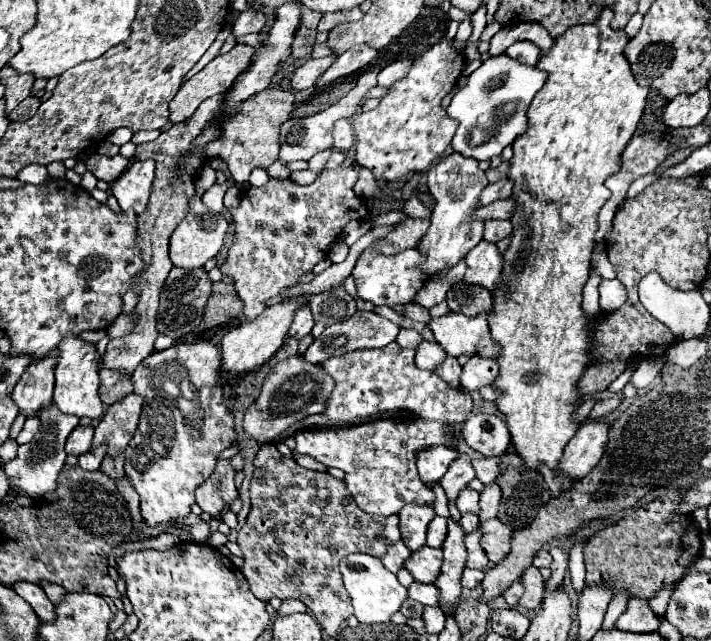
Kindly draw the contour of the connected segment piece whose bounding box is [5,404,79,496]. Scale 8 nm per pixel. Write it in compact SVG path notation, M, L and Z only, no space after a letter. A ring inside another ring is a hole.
M55 404L43 406L37 412L37 418L41 420L39 434L35 434L31 442L19 446L19 456L15 460L11 460L9 464L5 464L5 472L11 480L11 488L19 488L29 494L43 496L47 492L53 492L57 486L57 476L59 476L59 472L65 464L65 458L67 458L65 440L71 434L71 430L79 424L79 418L63 414Z

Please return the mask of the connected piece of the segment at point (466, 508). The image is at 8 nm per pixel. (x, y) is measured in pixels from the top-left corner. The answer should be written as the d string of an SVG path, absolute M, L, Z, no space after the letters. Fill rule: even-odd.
M463 488L455 500L457 510L461 514L479 514L479 492L471 488Z

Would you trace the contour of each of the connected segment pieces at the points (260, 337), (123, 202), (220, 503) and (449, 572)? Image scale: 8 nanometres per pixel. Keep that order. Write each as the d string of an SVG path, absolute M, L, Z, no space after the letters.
M297 296L297 298L285 298L279 304L273 304L269 308L265 308L265 312L261 312L257 316L257 320L247 320L245 324L241 324L239 328L227 332L221 340L221 358L223 358L223 368L221 368L221 384L225 384L225 380L229 378L237 378L245 372L251 372L259 366L263 366L285 342L287 338L287 330L293 322L293 316L299 308L309 304L309 296Z
M155 160L131 162L129 170L111 184L111 192L117 198L121 210L133 210L141 214L149 202L151 184L155 176Z
M231 458L219 460L213 476L197 488L197 504L203 512L215 516L223 510L225 504L231 504L237 498L237 488L235 488L235 474L237 470L231 464Z
M449 518L449 532L443 544L443 566L433 582L439 588L439 608L445 612L449 606L455 606L461 598L461 574L465 568L465 546L463 530L459 522Z

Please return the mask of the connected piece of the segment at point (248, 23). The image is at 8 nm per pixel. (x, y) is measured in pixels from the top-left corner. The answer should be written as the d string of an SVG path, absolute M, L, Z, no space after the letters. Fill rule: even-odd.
M245 10L239 14L235 26L233 26L233 36L245 36L251 32L261 32L265 26L265 16L259 10Z

